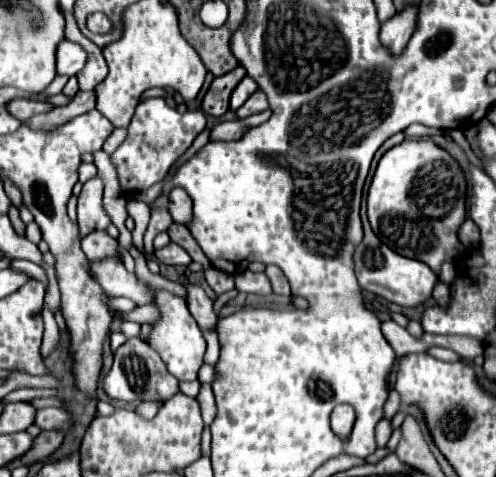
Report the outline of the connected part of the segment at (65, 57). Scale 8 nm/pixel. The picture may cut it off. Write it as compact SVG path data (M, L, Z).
M67 40L59 42L55 58L57 58L57 74L65 74L65 76L75 76L87 62L87 54L75 42L67 42Z

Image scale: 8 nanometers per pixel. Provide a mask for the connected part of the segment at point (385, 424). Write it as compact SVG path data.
M383 418L383 420L377 424L377 446L379 446L379 448L385 448L385 446L387 446L389 438L391 438L391 432L393 432L391 420Z

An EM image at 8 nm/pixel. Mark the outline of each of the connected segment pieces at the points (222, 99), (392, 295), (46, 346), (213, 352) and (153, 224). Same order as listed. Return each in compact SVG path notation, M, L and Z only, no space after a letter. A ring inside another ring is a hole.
M237 66L235 70L227 72L227 74L219 76L219 78L215 78L211 82L209 92L203 98L203 112L211 114L211 116L223 116L229 110L231 92L243 80L243 76L245 76L243 66Z
M365 222L365 238L357 246L357 252L355 252L355 270L357 270L357 278L363 290L373 292L403 308L415 308L423 304L427 298L431 298L433 286L439 282L439 278L431 274L431 268L425 266L423 262L399 256L397 252L393 252L379 240L371 240L367 222Z
M49 308L41 311L41 316L45 320L45 334L43 334L43 344L41 344L41 356L47 358L55 348L57 348L57 342L59 342L59 328L55 324L55 318L51 314Z
M215 332L205 334L205 340L207 340L205 362L207 362L207 364L215 364L217 358L219 358L219 340L217 340L217 334L215 334Z
M167 208L156 209L151 211L151 218L145 232L145 256L147 260L153 256L153 238L159 232L165 232L173 223L173 219Z

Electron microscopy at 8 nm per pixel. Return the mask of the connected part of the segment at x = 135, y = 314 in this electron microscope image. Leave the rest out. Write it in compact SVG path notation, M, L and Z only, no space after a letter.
M153 305L137 306L135 310L129 313L122 312L122 318L125 321L134 321L139 324L154 322L159 319L159 311Z

